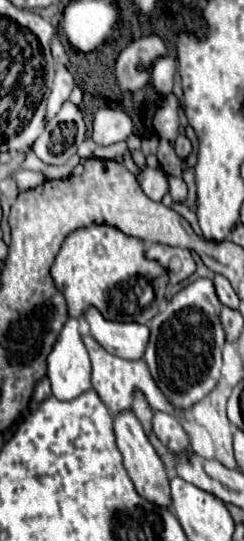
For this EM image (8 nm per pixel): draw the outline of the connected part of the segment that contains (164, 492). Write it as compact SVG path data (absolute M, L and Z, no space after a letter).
M125 409L121 413L115 413L113 415L113 433L115 433L115 443L117 443L117 449L121 451L123 455L123 465L125 465L125 471L129 473L137 493L141 497L145 497L147 501L151 503L157 503L157 505L163 505L163 507L169 507L171 503L171 491L169 491L169 477L165 473L165 467L159 459L159 455L155 453L153 445L149 443L141 423L137 421L135 413Z

